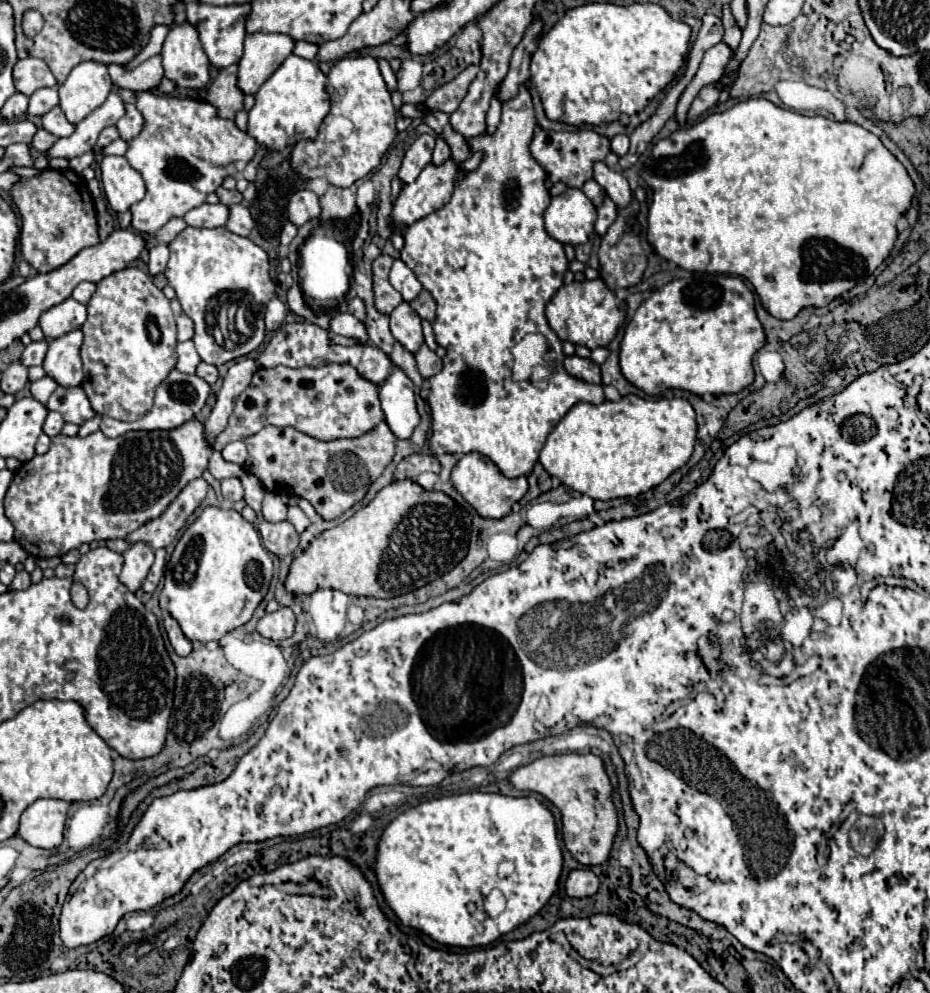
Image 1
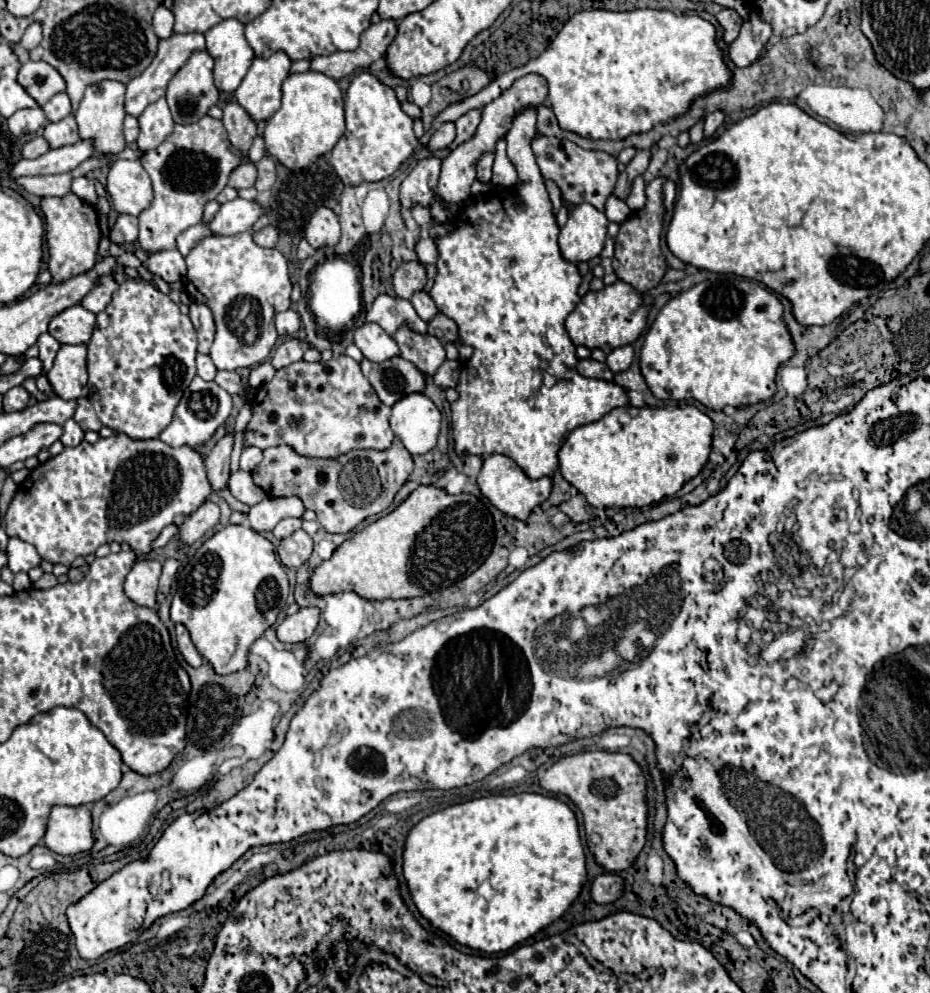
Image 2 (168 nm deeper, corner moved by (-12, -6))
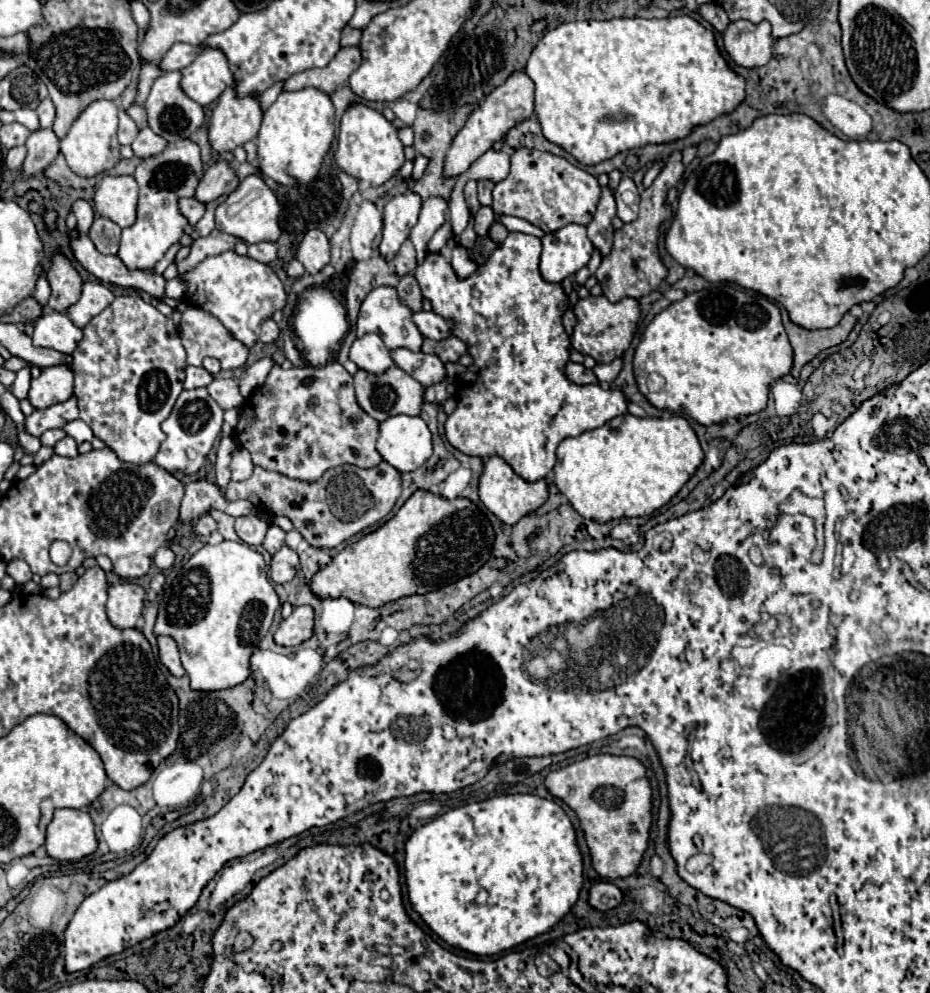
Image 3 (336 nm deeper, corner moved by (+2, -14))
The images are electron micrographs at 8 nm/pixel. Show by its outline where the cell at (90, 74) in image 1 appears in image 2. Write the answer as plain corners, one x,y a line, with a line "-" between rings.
101,80
97,84
87,86
85,96
83,96
77,112
73,114
77,124
79,124
79,136
81,138
93,138
97,152
117,154
127,146
123,140
123,120
125,120
123,94
125,94
125,86
121,82

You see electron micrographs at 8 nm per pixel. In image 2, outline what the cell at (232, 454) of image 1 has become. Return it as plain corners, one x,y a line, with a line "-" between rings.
255,446
245,448
241,454
241,470
251,472
261,462
261,458
263,458
263,452
259,448
255,448

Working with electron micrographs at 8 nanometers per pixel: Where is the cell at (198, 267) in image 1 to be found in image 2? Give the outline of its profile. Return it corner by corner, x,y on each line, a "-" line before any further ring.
249,232
235,234
235,236
205,236
185,258
187,262
187,276
185,276
185,290
187,294
199,302
205,304
215,320
215,340
211,346
211,360
217,370
239,370
239,368
251,368
255,364
261,364
271,354
277,332
275,332
275,316
291,306
291,280
287,270
285,256
275,248
261,248
251,240

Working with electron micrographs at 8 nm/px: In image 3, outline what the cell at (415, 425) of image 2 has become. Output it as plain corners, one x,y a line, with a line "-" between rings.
393,416
381,422
377,452
397,472
413,472
433,454
431,432
419,416

